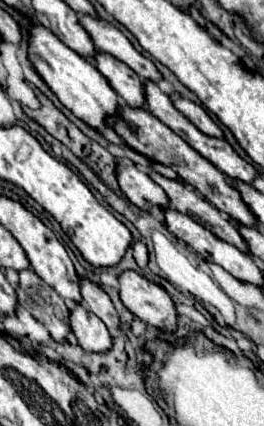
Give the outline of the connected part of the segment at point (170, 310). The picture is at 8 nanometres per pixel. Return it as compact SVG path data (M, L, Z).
M124 270L118 276L118 294L122 304L138 316L142 322L174 330L176 328L176 308L166 290L134 270Z

